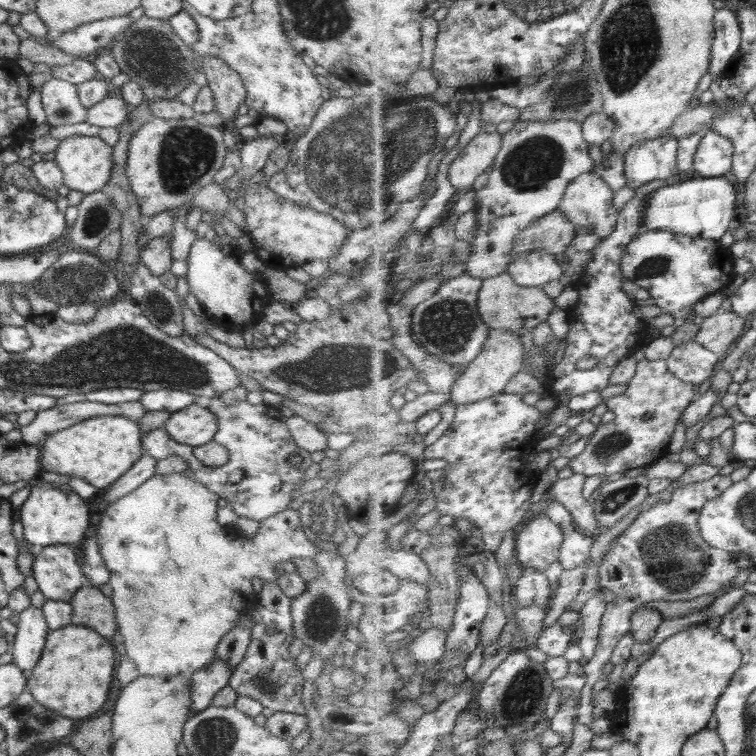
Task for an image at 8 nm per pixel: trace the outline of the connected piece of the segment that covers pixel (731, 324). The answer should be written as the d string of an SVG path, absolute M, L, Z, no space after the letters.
M719 310L701 322L698 342L706 345L710 350L726 356L732 344L744 336L749 329L749 321L737 312Z

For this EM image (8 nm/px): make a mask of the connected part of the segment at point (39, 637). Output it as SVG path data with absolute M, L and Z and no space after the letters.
M33 605L19 613L17 618L17 633L10 649L13 653L12 663L22 672L26 670L32 673L43 651L49 626L43 612Z

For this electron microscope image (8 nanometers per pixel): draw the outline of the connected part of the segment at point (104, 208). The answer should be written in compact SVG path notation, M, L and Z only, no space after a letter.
M108 190L94 192L84 195L80 204L78 204L78 216L72 225L70 244L77 246L88 253L96 255L98 245L108 234L112 234L121 228L122 213L115 207L110 198L108 198Z

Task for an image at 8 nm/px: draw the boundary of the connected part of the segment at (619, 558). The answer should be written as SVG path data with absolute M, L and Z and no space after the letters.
M719 475L705 482L679 488L674 491L671 500L663 500L648 512L642 512L626 532L614 539L614 548L603 561L599 578L602 586L618 596L608 605L596 654L583 667L588 682L580 692L580 707L577 710L577 719L582 724L592 727L592 691L603 684L602 670L611 662L620 640L631 634L633 616L638 607L651 600L692 600L702 594L714 594L740 574L740 557L710 545L702 535L700 523L702 509L734 484L731 476Z

